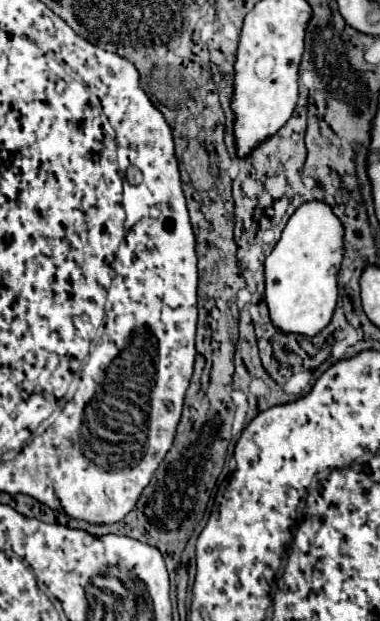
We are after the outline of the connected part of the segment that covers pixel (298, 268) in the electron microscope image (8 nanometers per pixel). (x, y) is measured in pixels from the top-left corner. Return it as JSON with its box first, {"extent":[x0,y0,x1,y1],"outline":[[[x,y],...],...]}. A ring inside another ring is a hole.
{"extent":[265,200,343,336],"outline":[[[319,200],[301,204],[289,218],[281,240],[265,260],[265,302],[273,324],[283,332],[315,336],[321,332],[337,304],[337,272],[343,260],[343,224]]]}

